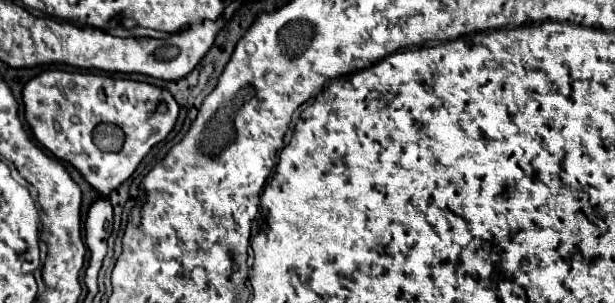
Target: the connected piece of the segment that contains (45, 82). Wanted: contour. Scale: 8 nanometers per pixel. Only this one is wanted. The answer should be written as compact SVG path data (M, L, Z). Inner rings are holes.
M48 69L39 77L31 79L23 89L23 103L25 103L25 119L29 121L31 131L37 137L37 141L41 145L45 145L57 159L69 161L97 189L97 193L101 193L101 197L107 197L107 193L117 189L123 181L127 181L133 175L133 171L139 167L141 159L151 151L153 145L157 145L171 133L171 129L175 127L177 117L179 117L179 105L167 89L159 89L155 85L139 83L139 81L131 81L131 79L115 79L115 77L103 74L57 69ZM103 121L115 123L125 131L127 141L121 151L103 153L93 143L93 129Z

